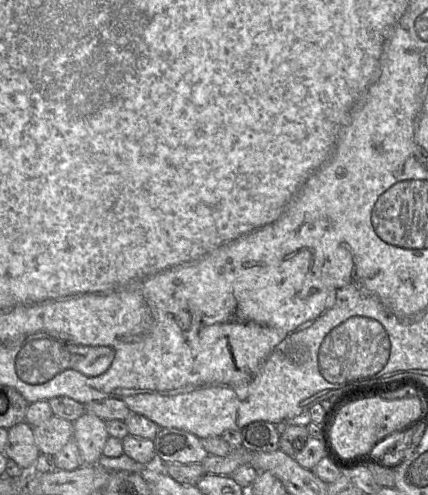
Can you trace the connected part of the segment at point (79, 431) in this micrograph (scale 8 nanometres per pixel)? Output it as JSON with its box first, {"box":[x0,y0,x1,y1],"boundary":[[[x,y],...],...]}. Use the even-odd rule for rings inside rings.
{"box":[73,412,110,465],"boundary":[[[86,412],[73,422],[73,428],[73,439],[78,446],[82,465],[97,465],[110,437],[106,429],[106,422]]]}

